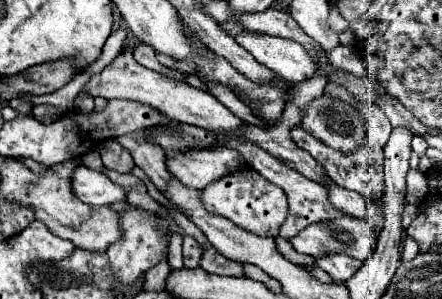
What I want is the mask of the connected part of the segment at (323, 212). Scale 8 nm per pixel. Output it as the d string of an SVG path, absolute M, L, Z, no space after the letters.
M238 137L238 139L228 139L228 141L226 141L226 147L232 147L232 149L236 149L236 151L240 151L248 165L252 165L262 177L266 177L268 181L276 183L278 187L282 187L282 189L286 191L290 211L288 211L288 217L286 217L286 221L284 221L284 225L280 227L280 237L290 239L290 237L298 235L298 233L300 233L306 225L310 225L310 223L330 221L330 219L336 219L336 217L344 217L342 211L338 211L338 209L334 209L334 207L330 205L328 195L326 195L326 189L324 189L320 183L306 179L304 175L300 175L300 173L294 171L294 169L288 169L282 161L278 161L276 157L272 157L272 155L266 153L264 149L256 147L254 143L248 143L246 139Z

